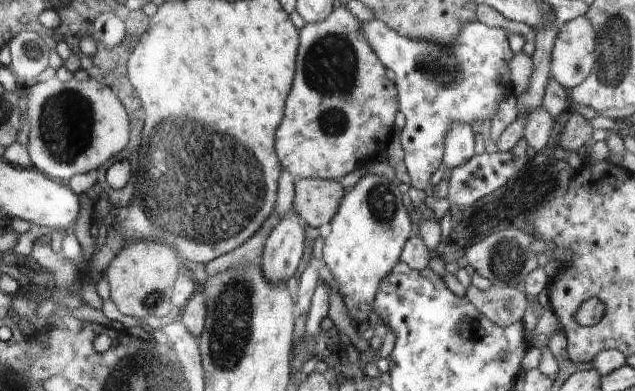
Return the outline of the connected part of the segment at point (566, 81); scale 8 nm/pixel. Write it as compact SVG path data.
M585 16L560 24L550 55L550 79L566 91L585 81L596 62L594 39L596 33Z

